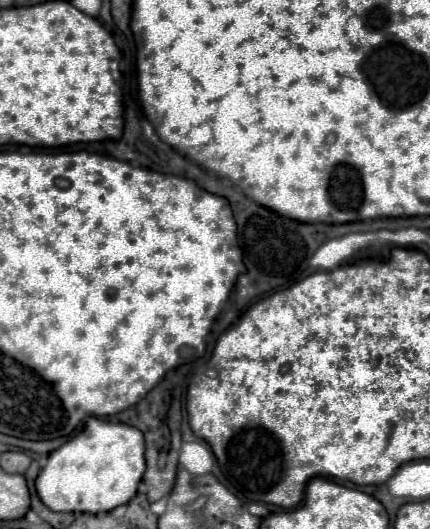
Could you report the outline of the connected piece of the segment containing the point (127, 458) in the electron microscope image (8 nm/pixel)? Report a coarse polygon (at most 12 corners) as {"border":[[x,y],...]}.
{"border":[[89,417],[35,487],[51,511],[125,505],[143,433]]}

